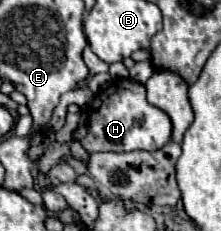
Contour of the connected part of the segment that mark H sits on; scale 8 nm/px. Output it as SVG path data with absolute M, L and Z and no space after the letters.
M134 79L114 81L106 91L94 97L86 113L88 113L88 133L80 143L88 153L104 153L104 151L124 153L136 149L154 151L164 147L172 139L170 117L162 109L148 103L146 85Z

